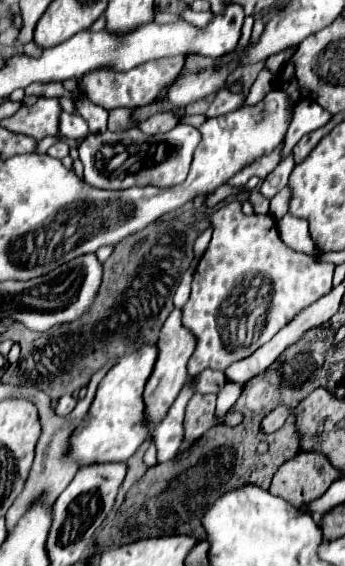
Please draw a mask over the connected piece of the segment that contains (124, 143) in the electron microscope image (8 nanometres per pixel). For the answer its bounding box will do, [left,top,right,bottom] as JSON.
[80,123,202,189]

